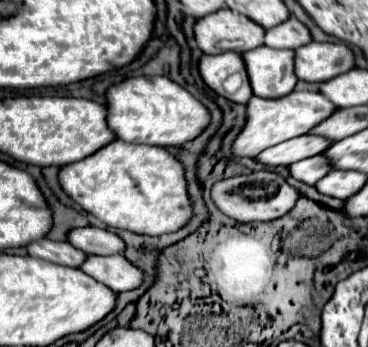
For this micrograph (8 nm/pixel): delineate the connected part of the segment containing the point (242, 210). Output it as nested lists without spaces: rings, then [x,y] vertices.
[[[260,171],[260,173],[250,173],[250,175],[240,175],[232,179],[222,179],[216,181],[210,189],[210,199],[212,203],[230,219],[238,223],[252,223],[252,221],[272,221],[288,213],[296,199],[298,191],[294,191],[280,175]]]

